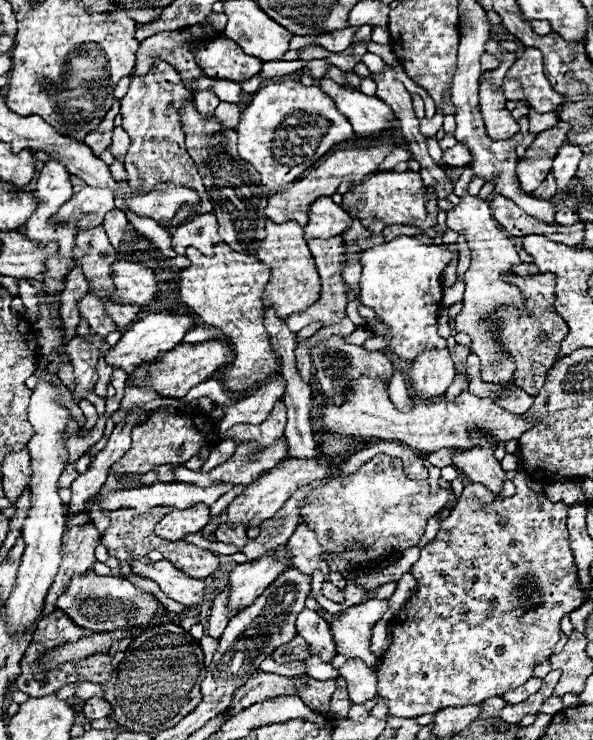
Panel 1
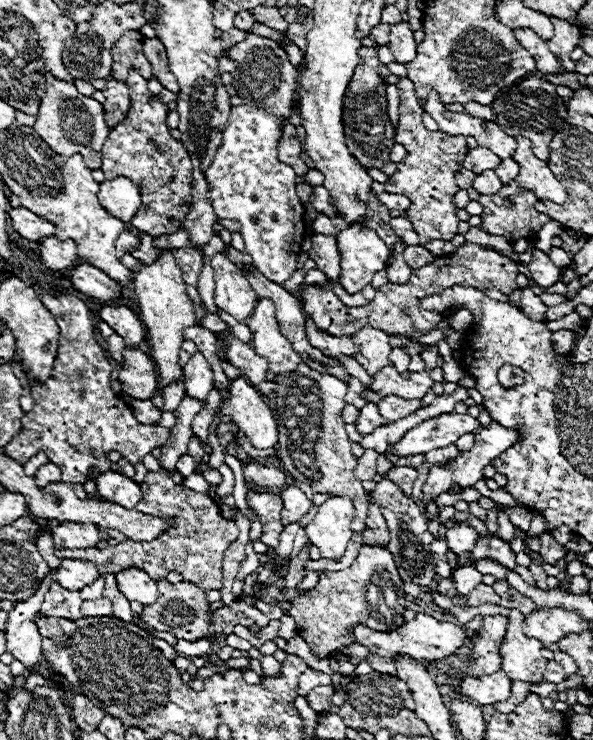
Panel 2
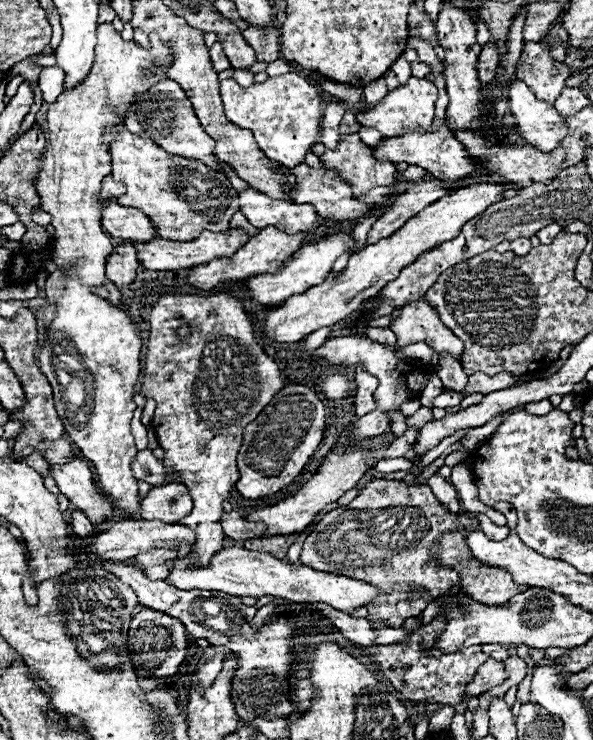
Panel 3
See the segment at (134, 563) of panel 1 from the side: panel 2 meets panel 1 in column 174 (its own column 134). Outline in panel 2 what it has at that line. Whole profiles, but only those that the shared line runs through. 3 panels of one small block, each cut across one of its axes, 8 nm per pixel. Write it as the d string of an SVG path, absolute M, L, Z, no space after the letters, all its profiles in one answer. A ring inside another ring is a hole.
M128 568L116 574L118 578L118 590L126 594L128 600L136 600L140 604L154 604L158 590L156 590L156 580L152 580L144 570L138 568Z

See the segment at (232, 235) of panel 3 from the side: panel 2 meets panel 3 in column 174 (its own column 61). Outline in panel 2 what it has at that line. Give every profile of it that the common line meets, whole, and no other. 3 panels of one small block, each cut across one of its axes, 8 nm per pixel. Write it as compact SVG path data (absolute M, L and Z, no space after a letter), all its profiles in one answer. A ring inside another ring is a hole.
M54 236L40 240L40 258L52 270L74 268L78 262L76 244L72 240L58 240Z

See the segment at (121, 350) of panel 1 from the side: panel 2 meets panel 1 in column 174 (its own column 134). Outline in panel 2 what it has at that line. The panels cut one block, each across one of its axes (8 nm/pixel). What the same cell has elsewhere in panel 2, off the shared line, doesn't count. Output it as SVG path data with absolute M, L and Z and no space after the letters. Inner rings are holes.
M104 306L100 310L100 320L120 334L130 348L138 346L138 342L146 338L146 326L128 306Z

